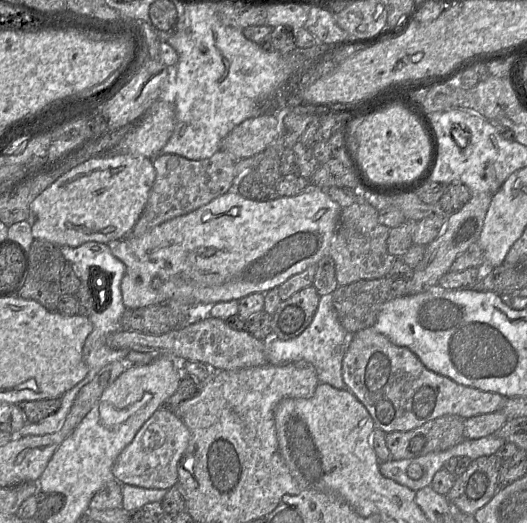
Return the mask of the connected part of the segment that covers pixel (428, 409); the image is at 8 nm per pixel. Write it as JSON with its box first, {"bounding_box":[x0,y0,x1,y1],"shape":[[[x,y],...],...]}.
{"bounding_box":[342,327,506,434],"shape":[[[373,327],[350,336],[342,359],[342,375],[347,389],[365,406],[375,426],[386,434],[410,431],[443,416],[469,418],[501,412],[506,399],[497,393],[460,385],[446,376],[429,370],[410,349],[394,344]]]}

